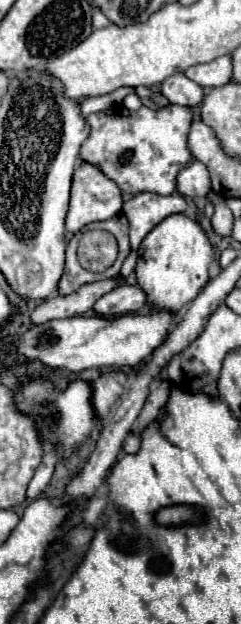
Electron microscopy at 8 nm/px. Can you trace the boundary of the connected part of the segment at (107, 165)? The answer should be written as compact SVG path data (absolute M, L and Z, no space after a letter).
M114 106L104 112L86 116L92 132L80 148L80 160L96 164L108 178L112 178L122 192L156 192L172 194L176 192L176 174L194 162L188 150L188 130L194 120L194 110L188 106L164 106L160 110L150 110L142 106L130 112L122 106Z

